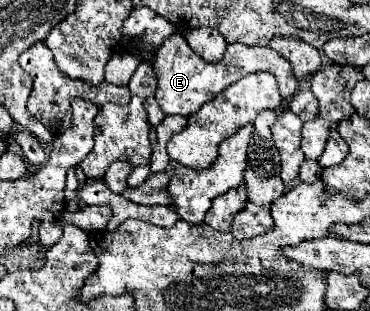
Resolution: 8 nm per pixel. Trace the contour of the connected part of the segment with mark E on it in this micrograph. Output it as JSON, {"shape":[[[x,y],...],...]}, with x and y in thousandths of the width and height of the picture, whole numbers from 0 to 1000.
{"shape":[[[470,103],[443,129],[443,141],[416,180],[416,232],[427,251],[427,283],[416,309],[443,367],[492,367],[492,373],[524,367],[530,354],[541,354],[551,328],[573,322],[600,289],[627,277],[638,257],[686,232],[735,238],[757,277],[757,309],[768,322],[784,315],[805,283],[805,257],[789,232],[789,206],[778,206],[778,193],[751,180],[751,167],[735,167],[730,148],[665,148],[632,135],[616,141],[611,174],[584,206],[562,206],[546,193],[546,180],[530,180],[530,167],[519,167],[492,103]]]}

